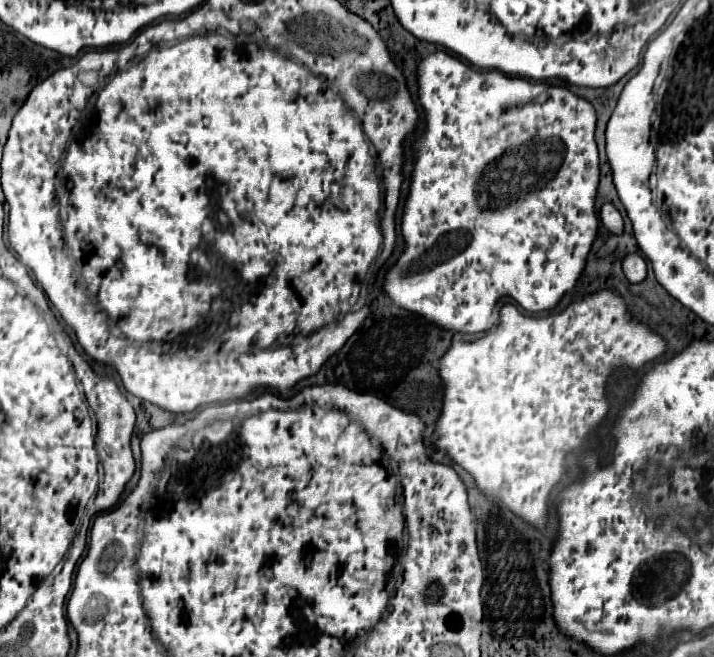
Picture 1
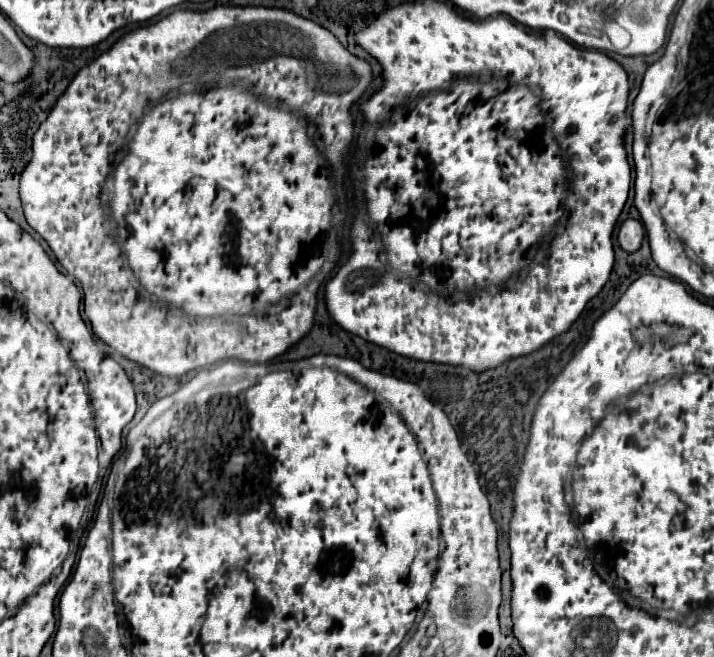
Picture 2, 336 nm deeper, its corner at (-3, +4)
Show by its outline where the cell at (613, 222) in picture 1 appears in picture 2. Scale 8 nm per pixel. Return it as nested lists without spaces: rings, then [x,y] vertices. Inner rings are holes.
[[[628,219],[620,225],[620,231],[618,231],[618,243],[624,251],[628,253],[634,253],[640,249],[642,245],[642,239],[644,239],[644,225],[636,219]]]

